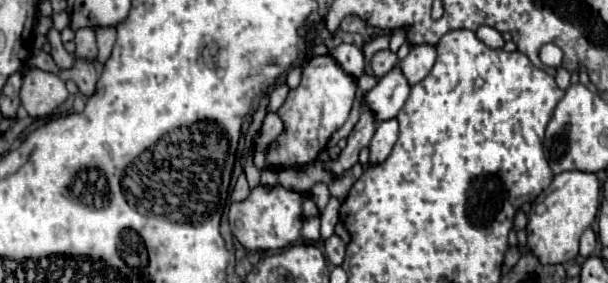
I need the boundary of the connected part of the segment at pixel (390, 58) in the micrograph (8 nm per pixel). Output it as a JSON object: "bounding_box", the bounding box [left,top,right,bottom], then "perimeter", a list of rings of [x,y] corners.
{"bounding_box":[369,49,397,79],"perimeter":[[[389,49],[377,51],[377,53],[371,57],[371,61],[369,61],[375,79],[381,79],[383,75],[387,75],[387,71],[391,71],[391,67],[393,67],[395,63],[397,63],[397,55],[395,55],[393,51],[389,51]]]}

